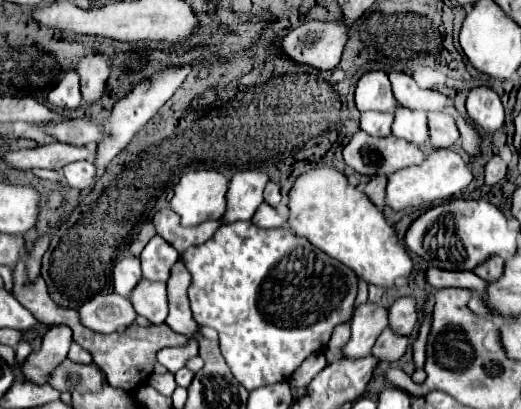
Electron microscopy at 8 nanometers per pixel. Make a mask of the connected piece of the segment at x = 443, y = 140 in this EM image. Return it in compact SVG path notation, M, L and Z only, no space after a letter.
M428 113L430 127L430 145L436 149L448 149L460 139L460 131L456 129L456 121L448 113Z

